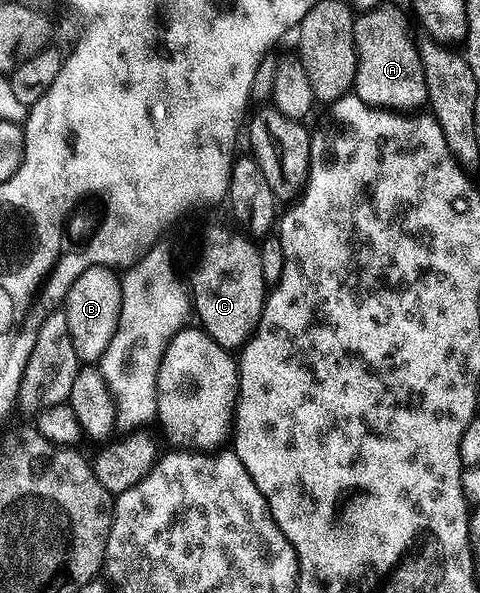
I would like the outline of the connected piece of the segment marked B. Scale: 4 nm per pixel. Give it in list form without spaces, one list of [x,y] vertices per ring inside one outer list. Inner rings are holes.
[[[91,265],[74,280],[63,301],[63,312],[74,350],[81,363],[97,363],[113,339],[121,314],[121,277],[113,268]]]

